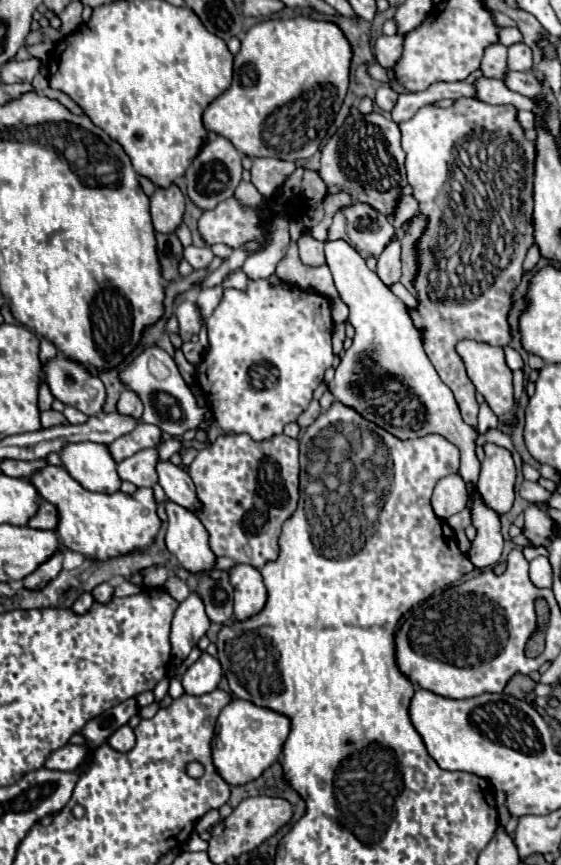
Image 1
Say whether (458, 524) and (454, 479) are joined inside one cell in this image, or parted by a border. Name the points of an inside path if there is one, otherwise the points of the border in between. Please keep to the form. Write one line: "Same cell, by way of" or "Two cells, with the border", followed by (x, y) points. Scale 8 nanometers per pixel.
Two cells, with the border (447, 521), (451, 516), (453, 516), (453, 514), (458, 514), (459, 512), (461, 512), (461, 510), (464, 510), (469, 505)

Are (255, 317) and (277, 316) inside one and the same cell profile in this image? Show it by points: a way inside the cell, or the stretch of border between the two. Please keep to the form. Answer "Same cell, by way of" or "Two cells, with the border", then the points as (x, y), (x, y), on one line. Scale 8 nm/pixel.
Same cell, by way of (266, 312)

